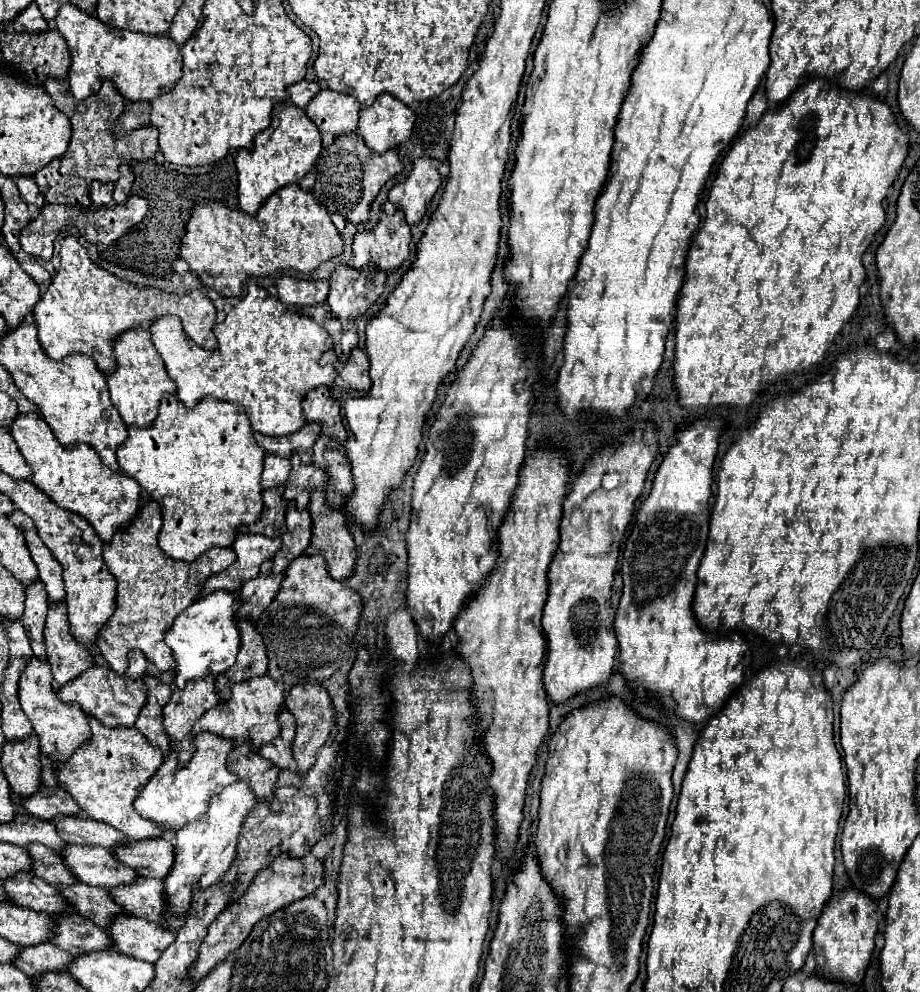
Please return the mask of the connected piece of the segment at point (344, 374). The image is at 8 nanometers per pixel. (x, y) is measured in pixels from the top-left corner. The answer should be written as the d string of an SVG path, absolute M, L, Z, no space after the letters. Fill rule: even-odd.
M354 348L348 362L340 364L336 362L334 364L336 370L338 370L338 386L332 388L332 392L340 392L340 394L346 394L346 392L354 392L354 390L368 390L368 386L372 386L372 380L370 380L370 362L368 362L368 356L366 352L362 352L362 348Z

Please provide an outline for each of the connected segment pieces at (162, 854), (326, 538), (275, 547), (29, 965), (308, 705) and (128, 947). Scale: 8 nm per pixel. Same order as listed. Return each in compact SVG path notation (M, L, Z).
M162 836L142 842L130 842L124 848L116 848L114 856L122 864L134 868L140 876L164 880L174 860L174 840Z
M316 490L312 494L312 500L310 500L310 514L312 514L312 520L314 520L314 530L312 530L312 542L306 550L306 554L322 554L328 562L328 570L332 574L332 578L336 580L344 580L344 578L350 578L354 574L354 568L356 568L356 558L358 558L358 550L356 550L356 542L352 538L352 532L348 528L348 522L346 522L346 516L338 510L332 510L328 504L326 504L326 492L324 490Z
M240 534L232 550L238 556L236 562L224 572L211 576L205 582L203 594L218 590L240 590L246 580L258 574L260 564L280 550L280 538L268 538L262 534Z
M36 944L22 948L14 966L28 976L40 976L44 972L66 972L72 958L72 954L56 948L56 944Z
M298 684L288 692L286 708L296 718L296 738L294 738L294 744L292 744L294 760L298 762L298 770L302 774L306 774L310 770L310 766L316 762L318 750L328 740L332 726L336 724L336 712L334 712L334 706L332 706L332 698L322 684Z
M126 914L116 918L116 922L108 928L108 934L114 942L114 950L146 962L156 962L176 936L158 924Z

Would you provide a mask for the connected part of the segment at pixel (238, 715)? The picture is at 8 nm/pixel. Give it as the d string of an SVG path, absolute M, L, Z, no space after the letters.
M256 676L248 682L232 682L232 698L220 702L216 708L210 708L194 726L194 734L202 730L210 730L218 736L232 738L236 746L244 742L252 742L252 750L260 750L264 744L274 740L280 734L280 724L278 724L278 714L284 708L284 692L286 688L272 680L270 676Z

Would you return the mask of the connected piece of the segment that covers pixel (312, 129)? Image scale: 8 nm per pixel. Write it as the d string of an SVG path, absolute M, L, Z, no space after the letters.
M288 102L276 104L272 110L270 128L254 138L252 150L240 150L236 154L240 208L246 214L256 216L258 208L264 204L264 200L268 200L268 196L272 196L272 192L288 184L296 184L300 178L304 178L312 170L320 152L322 152L320 130L312 124L306 112Z

